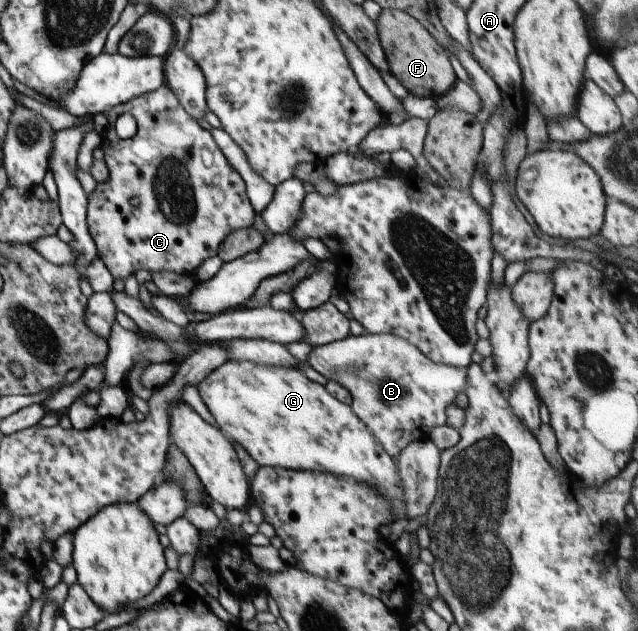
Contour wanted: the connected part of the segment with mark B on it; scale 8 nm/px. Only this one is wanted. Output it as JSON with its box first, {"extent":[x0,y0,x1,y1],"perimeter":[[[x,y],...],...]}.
{"extent":[304,334,466,460],"perimeter":[[[349,334],[344,339],[314,346],[306,355],[304,362],[314,368],[315,372],[321,374],[325,380],[345,387],[352,398],[351,410],[370,430],[385,454],[394,460],[398,457],[398,452],[409,446],[409,443],[429,439],[432,428],[446,423],[445,407],[454,402],[457,393],[463,391],[465,386],[466,368],[456,369],[452,366],[435,364],[425,358],[415,346],[395,335]]]}

